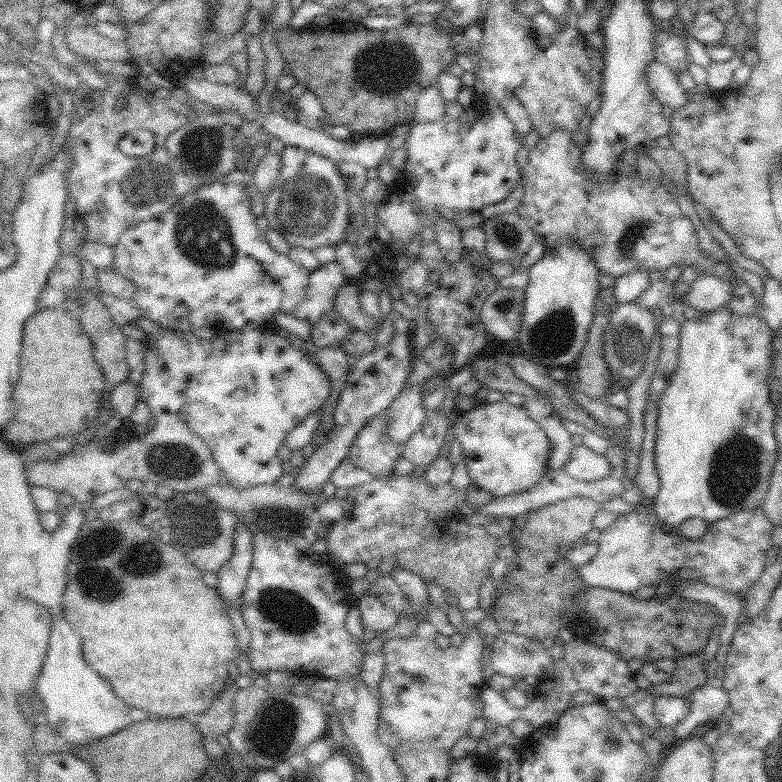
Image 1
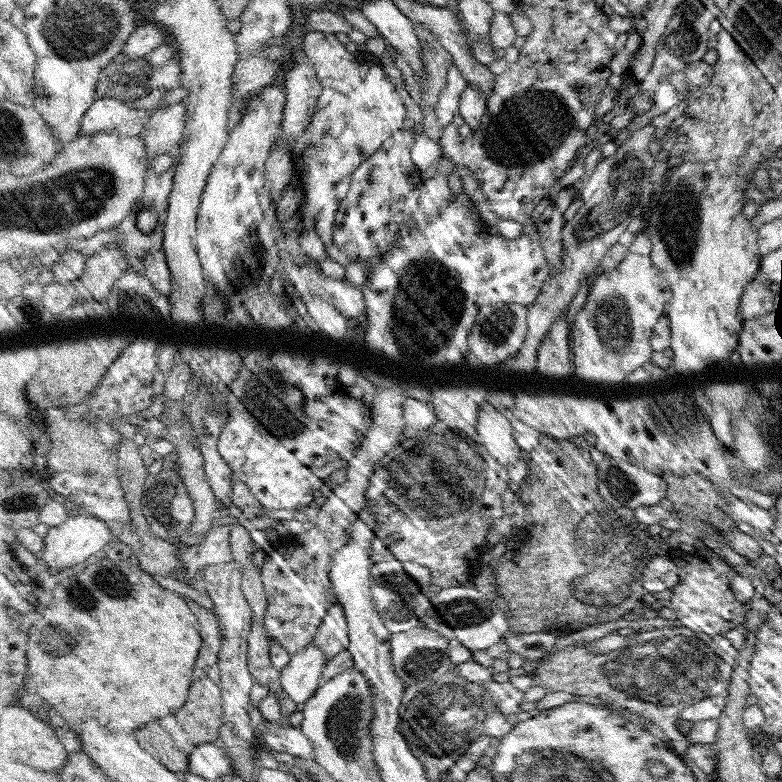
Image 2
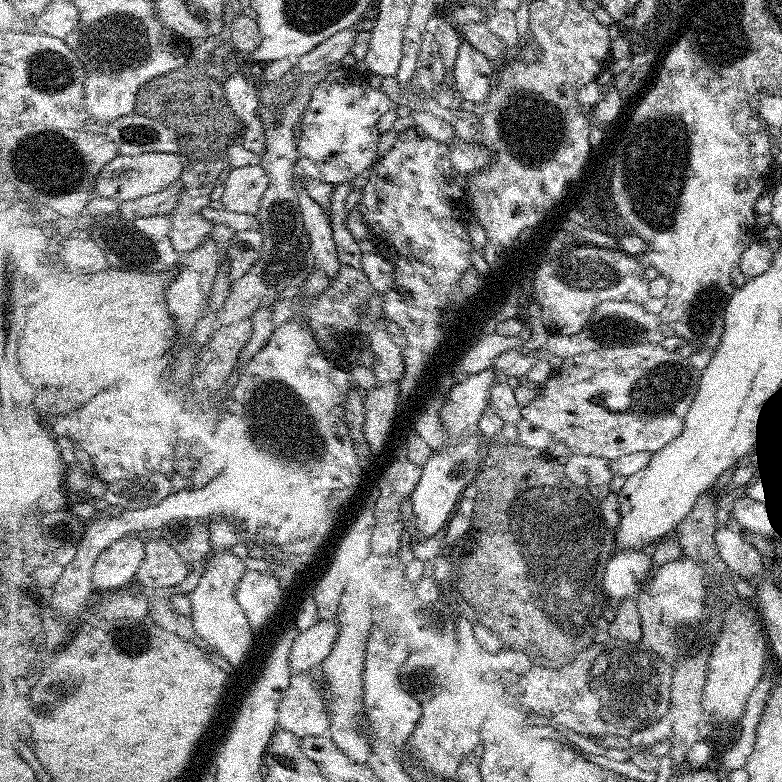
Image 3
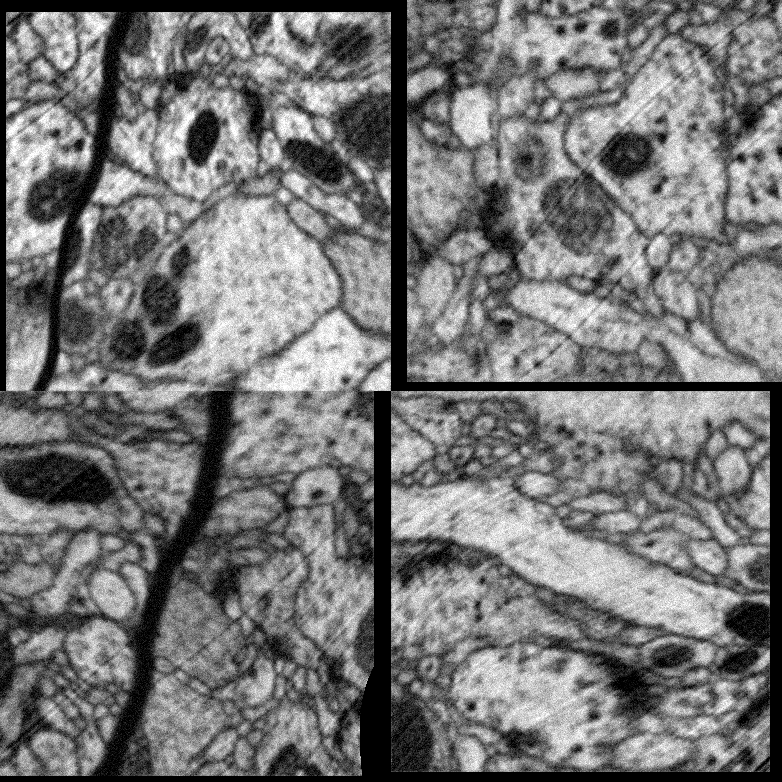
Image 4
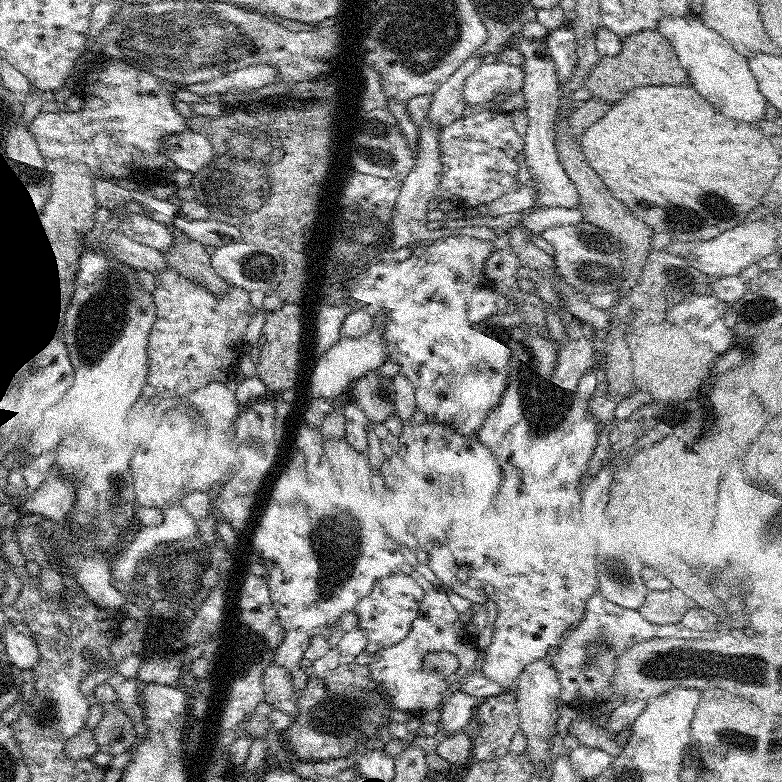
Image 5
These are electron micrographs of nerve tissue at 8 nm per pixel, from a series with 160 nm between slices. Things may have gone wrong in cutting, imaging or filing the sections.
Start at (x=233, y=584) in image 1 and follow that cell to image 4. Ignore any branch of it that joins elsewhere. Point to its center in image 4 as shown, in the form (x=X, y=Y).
(x=27, y=186)

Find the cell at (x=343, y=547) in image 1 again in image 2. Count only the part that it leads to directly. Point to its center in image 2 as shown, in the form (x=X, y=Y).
(x=437, y=496)

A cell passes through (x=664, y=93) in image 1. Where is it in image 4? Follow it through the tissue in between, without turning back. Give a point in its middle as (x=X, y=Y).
(x=536, y=482)

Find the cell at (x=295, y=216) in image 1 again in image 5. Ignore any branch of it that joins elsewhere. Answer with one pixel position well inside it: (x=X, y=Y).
(x=435, y=628)

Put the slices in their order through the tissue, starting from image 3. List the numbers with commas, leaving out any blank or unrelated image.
3, 2, 5, 4, 1

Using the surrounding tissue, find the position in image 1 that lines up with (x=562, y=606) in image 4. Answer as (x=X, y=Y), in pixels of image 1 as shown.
(x=557, y=165)

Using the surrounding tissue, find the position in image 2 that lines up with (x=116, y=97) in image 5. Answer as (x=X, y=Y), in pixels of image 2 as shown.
(x=710, y=609)

